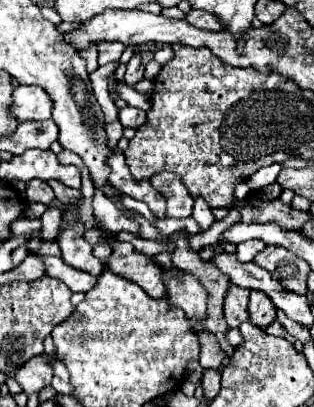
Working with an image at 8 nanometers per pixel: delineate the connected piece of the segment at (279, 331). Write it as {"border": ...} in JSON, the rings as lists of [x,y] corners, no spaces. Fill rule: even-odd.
{"border":[[[274,321],[272,325],[268,325],[268,327],[266,327],[266,333],[268,333],[268,335],[274,335],[274,337],[282,337],[282,339],[286,339],[286,341],[290,341],[290,343],[296,341],[292,335],[288,335],[288,331],[286,331],[278,321]]]}

